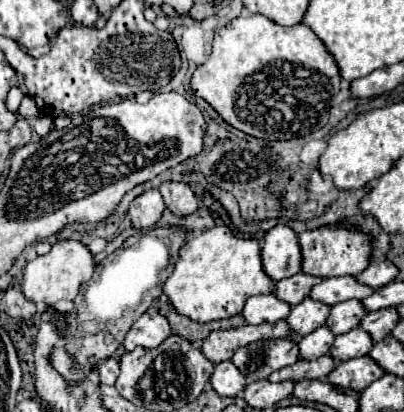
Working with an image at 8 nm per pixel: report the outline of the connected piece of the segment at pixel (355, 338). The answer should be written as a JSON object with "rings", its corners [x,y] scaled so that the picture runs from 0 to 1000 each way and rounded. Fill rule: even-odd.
{"rings":[[[879,794],[849,813],[834,813],[814,862],[829,876],[859,876],[874,867],[899,867],[918,852],[923,842],[923,823],[918,813],[908,813],[908,803],[899,803],[894,794]]]}

